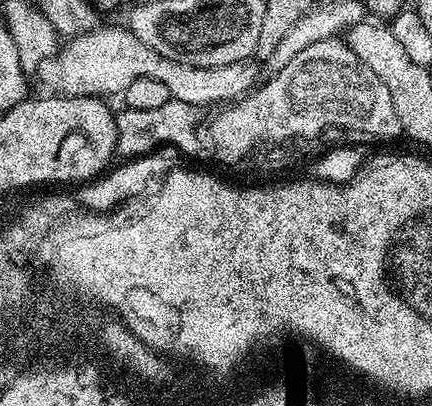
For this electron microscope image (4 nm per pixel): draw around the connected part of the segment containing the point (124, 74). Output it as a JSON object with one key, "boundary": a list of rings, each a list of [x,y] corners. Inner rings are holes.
{"boundary":[[[101,26],[93,32],[71,37],[68,44],[59,49],[55,56],[43,60],[38,77],[49,84],[53,93],[61,96],[108,96],[119,97],[138,78],[155,78],[170,90],[172,99],[186,102],[202,110],[206,104],[224,106],[235,102],[257,87],[255,59],[230,62],[227,66],[186,66],[186,62],[174,62],[174,58],[162,58],[146,42],[134,38],[127,27],[107,28]]]}

